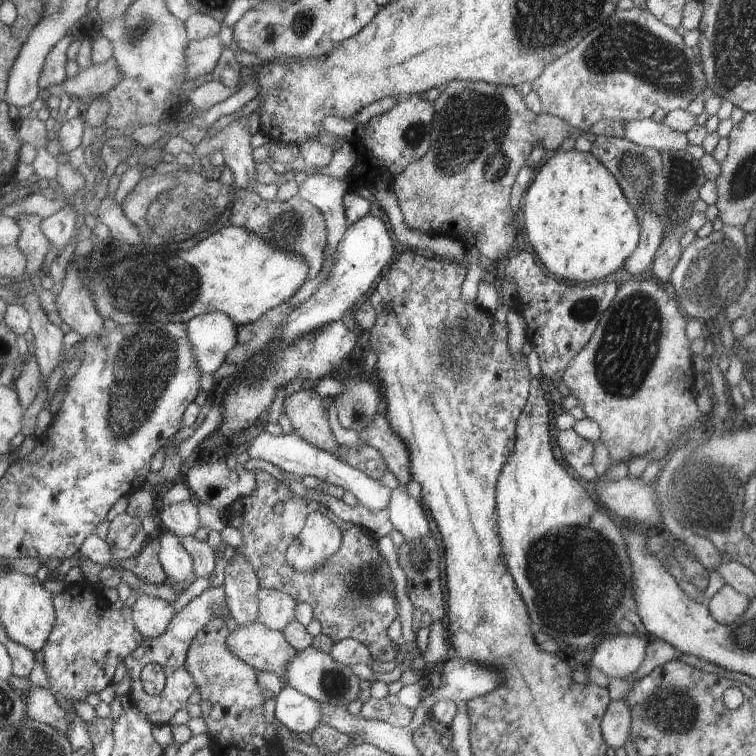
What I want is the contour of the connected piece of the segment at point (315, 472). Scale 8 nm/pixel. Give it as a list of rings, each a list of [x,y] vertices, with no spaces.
[[[265,430],[255,438],[252,438],[249,445],[247,452],[251,459],[260,458],[260,460],[272,462],[274,466],[278,466],[280,470],[287,474],[294,474],[300,477],[311,476],[329,483],[330,486],[339,486],[342,490],[352,492],[359,500],[358,504],[364,506],[370,512],[376,513],[387,509],[390,504],[390,498],[392,498],[392,489],[390,487],[370,478],[361,470],[348,466],[346,462],[342,462],[335,454],[312,446],[310,442],[302,440],[295,432],[288,435],[272,436]]]

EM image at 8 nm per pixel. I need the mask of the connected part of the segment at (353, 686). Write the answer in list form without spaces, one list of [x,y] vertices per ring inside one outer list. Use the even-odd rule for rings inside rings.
[[[308,647],[306,650],[298,652],[288,662],[286,682],[288,682],[290,687],[298,690],[298,692],[322,704],[333,704],[338,706],[338,708],[347,708],[348,704],[358,699],[360,682],[362,680],[353,674],[350,666],[336,662],[328,653],[321,652],[314,647]]]

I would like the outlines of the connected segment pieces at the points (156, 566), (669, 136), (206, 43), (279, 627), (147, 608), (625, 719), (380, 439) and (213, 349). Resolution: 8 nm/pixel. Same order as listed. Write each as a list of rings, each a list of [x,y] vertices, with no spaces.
[[[156,537],[150,538],[140,554],[112,562],[110,567],[130,571],[138,580],[144,580],[146,584],[160,586],[160,584],[168,582],[167,573],[159,561],[159,550],[161,548]]]
[[[652,117],[628,121],[624,139],[660,152],[686,151],[690,144],[686,133],[675,131],[668,125],[654,121]]]
[[[218,35],[190,41],[187,46],[187,80],[195,80],[199,76],[212,73],[224,49]]]
[[[259,587],[257,592],[259,602],[258,621],[272,630],[282,632],[295,617],[295,608],[298,605],[290,594]]]
[[[140,595],[132,604],[135,626],[145,638],[156,638],[167,632],[170,618],[176,614],[164,599]]]
[[[612,699],[611,706],[603,716],[603,737],[608,746],[617,749],[631,737],[632,713],[624,699]]]
[[[384,412],[376,414],[368,428],[358,430],[360,440],[380,452],[387,470],[392,472],[400,484],[408,484],[410,476],[410,452],[408,446],[390,430]]]
[[[209,312],[191,318],[187,326],[200,370],[213,375],[239,344],[239,325],[227,314]]]

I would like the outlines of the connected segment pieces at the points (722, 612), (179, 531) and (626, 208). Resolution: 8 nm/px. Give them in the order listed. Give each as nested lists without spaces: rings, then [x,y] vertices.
[[[724,584],[710,600],[706,601],[706,604],[715,618],[727,625],[732,624],[748,610],[750,600],[747,596],[736,592],[732,586]]]
[[[193,496],[186,502],[176,504],[159,504],[158,518],[162,522],[161,528],[169,530],[178,536],[194,539],[194,534],[200,529],[198,517],[198,500]]]
[[[571,149],[568,152],[555,151],[549,154],[535,169],[528,187],[523,194],[522,227],[528,234],[532,248],[540,257],[540,262],[560,275],[565,281],[604,281],[604,278],[626,265],[627,258],[639,246],[642,236],[640,218],[628,198],[624,196],[618,181],[590,151]]]

